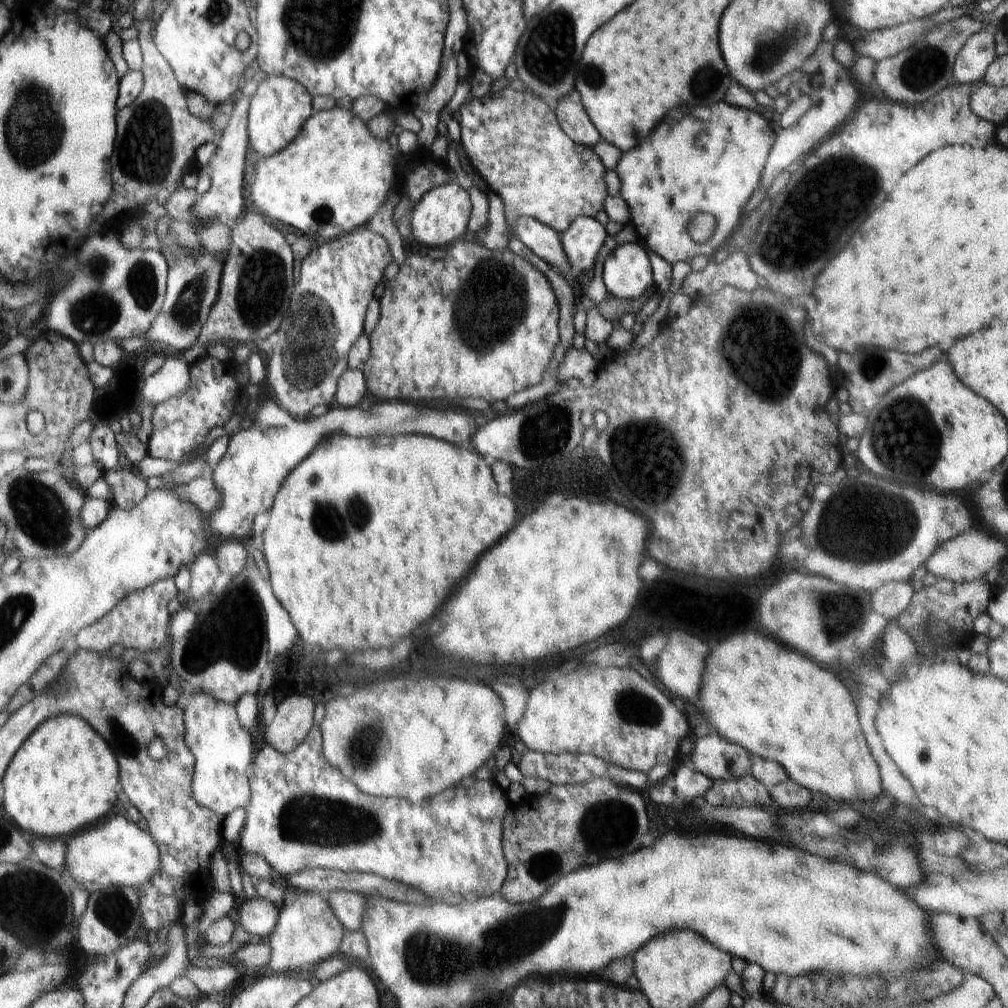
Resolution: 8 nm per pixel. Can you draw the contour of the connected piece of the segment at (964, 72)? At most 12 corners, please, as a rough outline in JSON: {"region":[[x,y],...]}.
{"region":[[994,28],[972,34],[953,63],[962,85],[997,58]]}

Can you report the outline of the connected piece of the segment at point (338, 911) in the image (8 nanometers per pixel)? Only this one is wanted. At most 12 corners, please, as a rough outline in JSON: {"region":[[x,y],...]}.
{"region":[[351,891],[325,895],[348,931],[361,930],[367,896]]}

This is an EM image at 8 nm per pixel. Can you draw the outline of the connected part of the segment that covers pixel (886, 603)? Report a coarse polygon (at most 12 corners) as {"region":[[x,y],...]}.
{"region":[[911,582],[885,583],[870,594],[871,608],[895,622],[912,601]]}

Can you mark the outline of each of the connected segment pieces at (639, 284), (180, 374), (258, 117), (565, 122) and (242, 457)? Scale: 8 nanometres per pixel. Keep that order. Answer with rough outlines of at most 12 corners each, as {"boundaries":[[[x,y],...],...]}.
{"boundaries":[[[642,242],[614,248],[602,279],[610,297],[644,296],[653,284]],[[166,354],[144,382],[154,406],[184,395],[190,359]],[[268,75],[247,111],[250,150],[282,151],[313,114],[302,84]],[[558,101],[555,116],[574,142],[594,147],[602,138],[582,103]],[[274,399],[229,436],[209,532],[247,543],[286,476],[330,433],[457,446],[462,410],[373,400],[300,420]]]}

